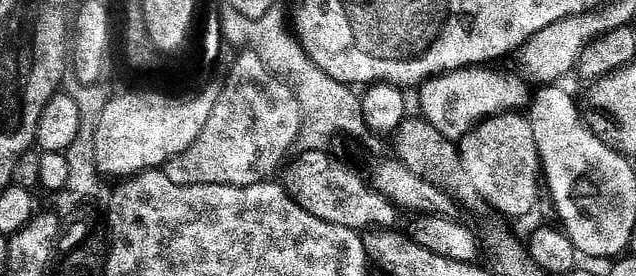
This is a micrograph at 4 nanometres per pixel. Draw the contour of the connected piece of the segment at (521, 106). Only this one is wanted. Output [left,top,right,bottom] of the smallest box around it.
[418,66,530,141]

